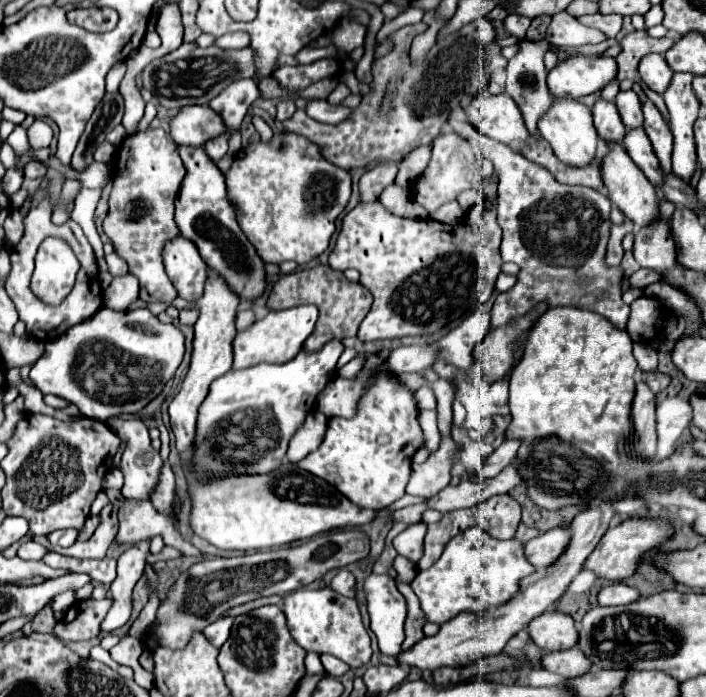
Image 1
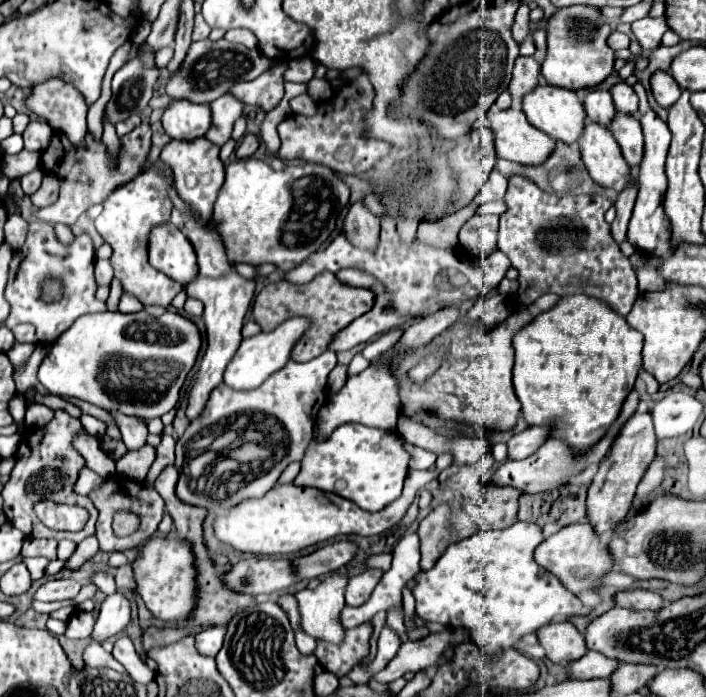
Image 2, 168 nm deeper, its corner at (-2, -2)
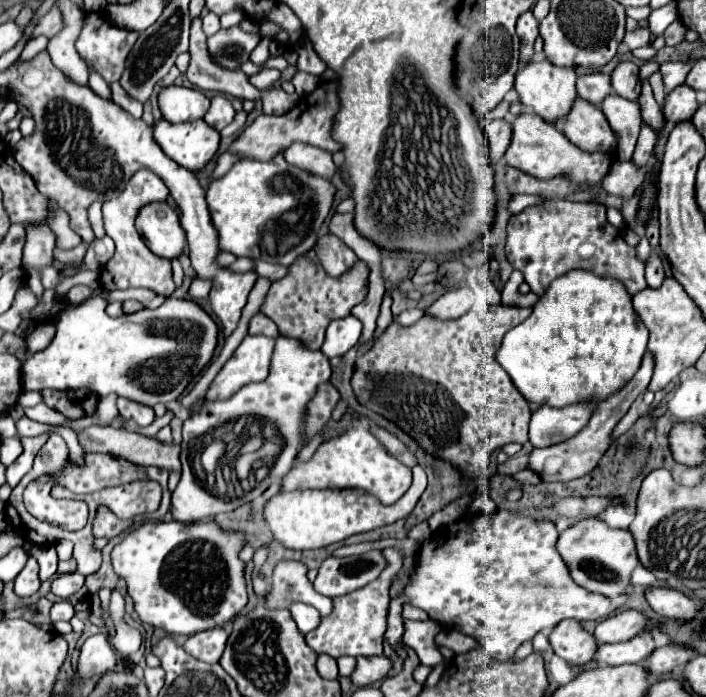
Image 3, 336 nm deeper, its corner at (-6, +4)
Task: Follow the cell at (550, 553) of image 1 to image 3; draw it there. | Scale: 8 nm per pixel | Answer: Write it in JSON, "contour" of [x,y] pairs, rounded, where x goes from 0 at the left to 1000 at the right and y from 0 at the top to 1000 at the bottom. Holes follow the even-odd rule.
{"contour":[[[827,743],[819,746],[813,755],[807,755],[805,760],[799,760],[790,772],[790,792],[802,806],[802,812],[807,815],[810,829],[822,841],[856,852],[861,858],[887,852],[887,844],[892,841],[895,818],[907,809],[895,766],[890,760],[864,758],[850,743]]]}

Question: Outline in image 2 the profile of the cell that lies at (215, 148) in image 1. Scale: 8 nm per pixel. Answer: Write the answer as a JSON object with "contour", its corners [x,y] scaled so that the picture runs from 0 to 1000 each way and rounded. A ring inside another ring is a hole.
{"contour":[[[317,135],[309,143],[303,143],[297,155],[300,155],[300,184],[295,187],[292,198],[306,209],[317,209],[326,201],[331,175],[346,161],[346,146],[340,146],[329,135]]]}

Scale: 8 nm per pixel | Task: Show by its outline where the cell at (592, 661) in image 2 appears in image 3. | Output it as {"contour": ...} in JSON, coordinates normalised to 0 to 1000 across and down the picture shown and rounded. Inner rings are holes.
{"contour":[[[912,907],[884,924],[850,924],[844,935],[844,950],[861,953],[861,956],[878,956],[878,953],[904,953],[912,950],[924,935],[929,924],[924,915],[924,907]]]}

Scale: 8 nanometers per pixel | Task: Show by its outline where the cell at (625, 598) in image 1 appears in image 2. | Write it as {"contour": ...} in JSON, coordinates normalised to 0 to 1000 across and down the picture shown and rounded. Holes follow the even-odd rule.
{"contour":[[[898,844],[898,846],[873,849],[870,867],[881,872],[895,872],[895,875],[935,875],[941,869],[941,861],[929,849]]]}

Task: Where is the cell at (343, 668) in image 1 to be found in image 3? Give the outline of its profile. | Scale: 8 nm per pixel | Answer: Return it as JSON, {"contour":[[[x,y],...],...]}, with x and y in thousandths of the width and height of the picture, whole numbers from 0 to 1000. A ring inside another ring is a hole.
{"contour":[[[547,786],[544,798],[550,801],[550,815],[524,835],[524,841],[516,841],[504,849],[496,849],[482,858],[470,858],[473,872],[470,881],[459,884],[453,898],[442,907],[433,910],[433,921],[442,933],[450,938],[467,938],[470,944],[482,941],[538,941],[541,938],[541,921],[544,921],[544,907],[547,907],[547,884],[550,884],[550,867],[552,867],[552,838],[555,829],[567,821],[569,815],[569,798],[561,786]]]}

